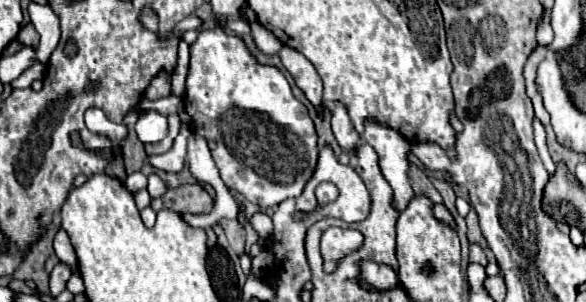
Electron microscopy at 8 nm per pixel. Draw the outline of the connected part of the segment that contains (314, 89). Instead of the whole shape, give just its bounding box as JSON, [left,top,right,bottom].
[280,46,324,116]

